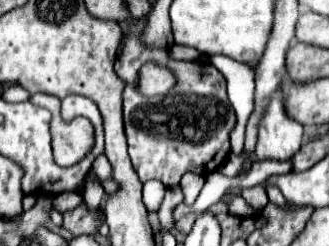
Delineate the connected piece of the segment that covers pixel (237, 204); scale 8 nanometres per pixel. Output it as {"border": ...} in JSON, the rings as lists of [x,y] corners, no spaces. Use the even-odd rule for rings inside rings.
{"border":[[[231,196],[227,202],[229,202],[229,204],[227,204],[229,212],[235,214],[235,216],[255,216],[255,212],[259,214],[259,210],[251,208],[251,206],[243,200],[243,196],[235,196],[235,198]]]}

